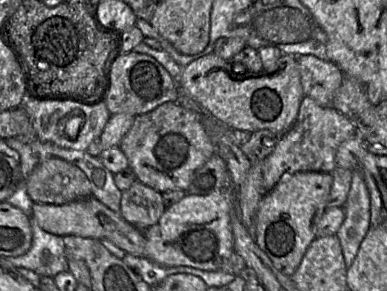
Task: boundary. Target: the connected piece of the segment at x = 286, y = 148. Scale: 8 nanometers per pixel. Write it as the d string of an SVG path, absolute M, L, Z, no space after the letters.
M305 96L294 124L280 135L273 151L261 162L265 191L270 192L283 177L296 172L331 173L336 168L338 147L354 135L355 126L348 117Z

